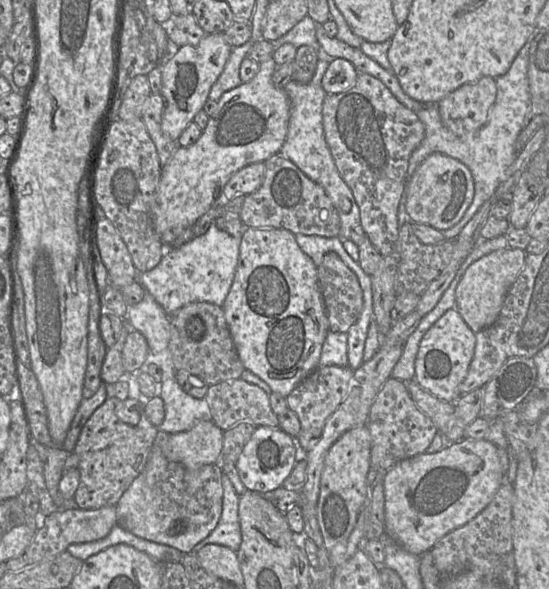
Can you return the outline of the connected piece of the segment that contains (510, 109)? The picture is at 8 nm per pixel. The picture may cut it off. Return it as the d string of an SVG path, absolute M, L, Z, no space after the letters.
M530 40L521 48L508 72L495 79L497 96L488 112L486 123L474 133L457 136L447 129L441 121L438 104L428 104L416 111L425 128L422 142L410 155L406 172L406 183L419 164L431 153L442 153L465 164L474 180L474 196L461 220L442 233L446 239L456 238L464 226L471 220L479 208L494 194L497 187L509 175L516 158L516 141L524 127L524 120L531 111L531 95L528 85L528 64Z

